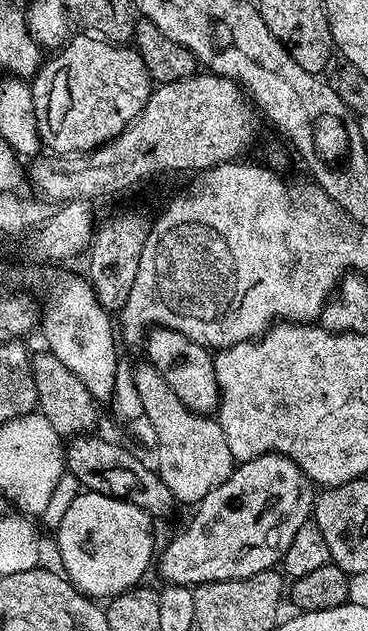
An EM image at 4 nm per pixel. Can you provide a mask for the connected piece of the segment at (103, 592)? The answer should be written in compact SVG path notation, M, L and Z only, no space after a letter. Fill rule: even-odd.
M81 492L70 504L70 508L66 508L66 516L62 516L62 524L54 532L56 550L60 553L61 564L64 565L63 576L93 600L111 600L123 590L133 589L143 579L140 577L147 572L148 565L151 562L153 565L154 562L152 526L154 519L145 510L127 500L118 500L105 494Z

